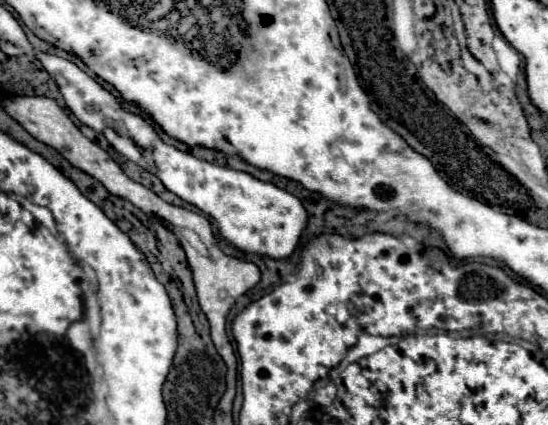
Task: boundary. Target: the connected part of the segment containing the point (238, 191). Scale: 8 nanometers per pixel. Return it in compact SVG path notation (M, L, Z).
M39 54L37 58L57 82L67 108L85 126L101 132L109 140L109 144L127 160L155 174L167 190L191 202L201 212L209 214L217 222L219 234L229 246L245 254L261 254L273 260L285 260L293 256L295 248L299 246L301 234L309 222L303 204L293 194L273 186L271 182L261 182L245 172L209 164L191 156L189 152L167 146L151 128L149 120L123 110L113 94L109 94L73 62L51 54Z

